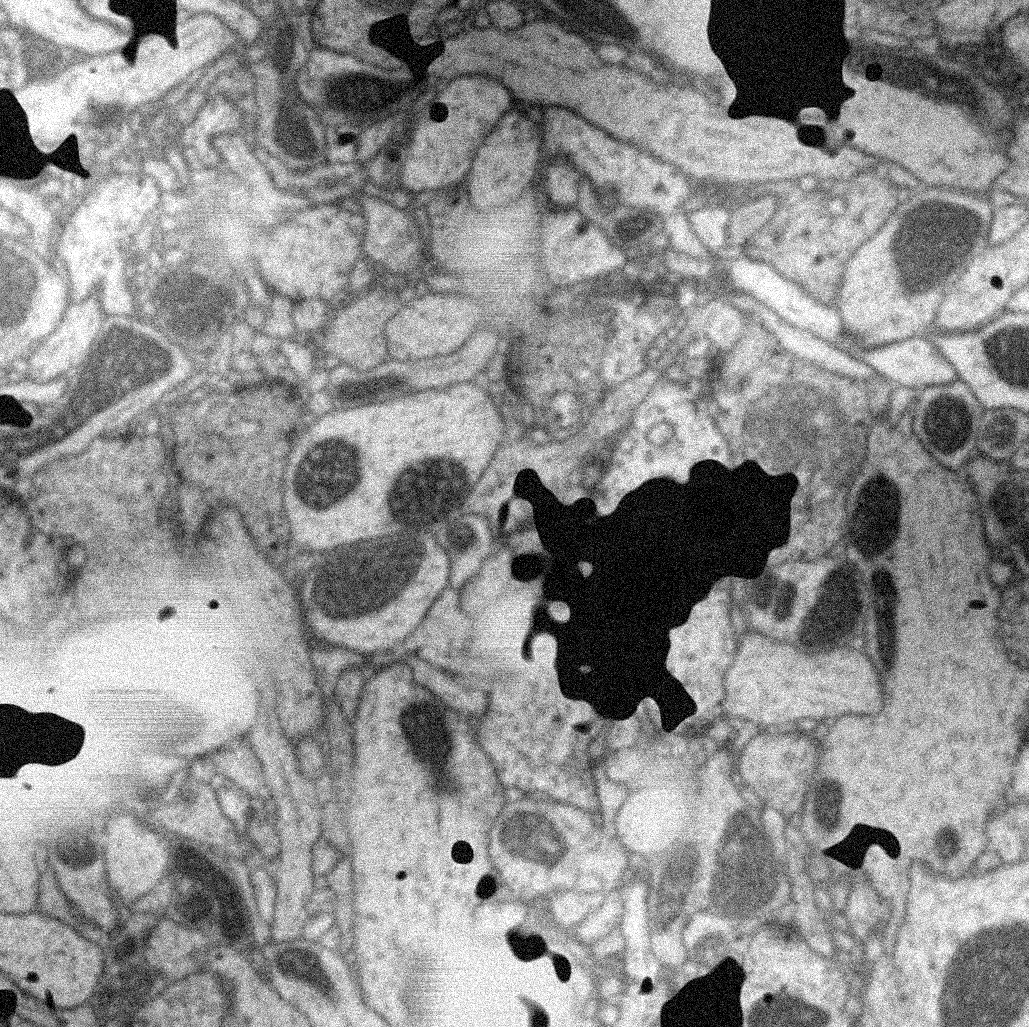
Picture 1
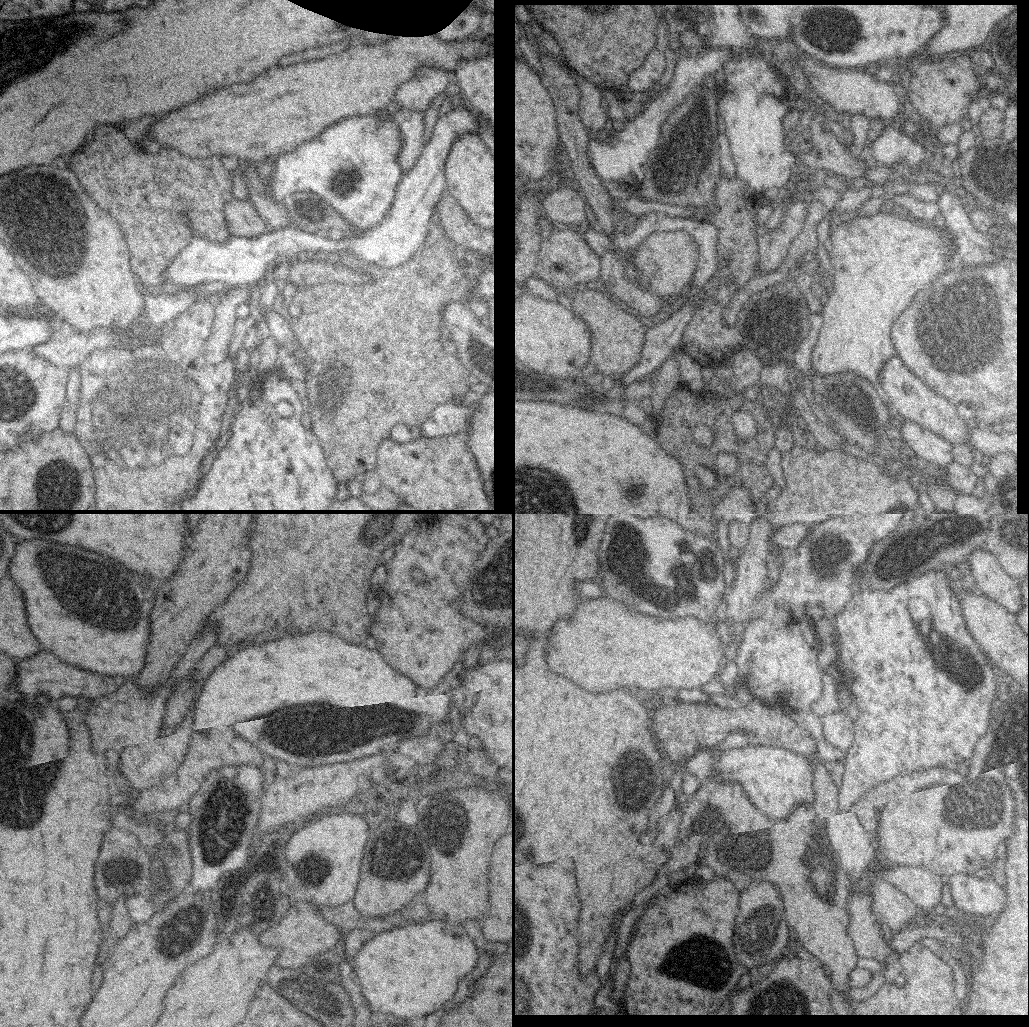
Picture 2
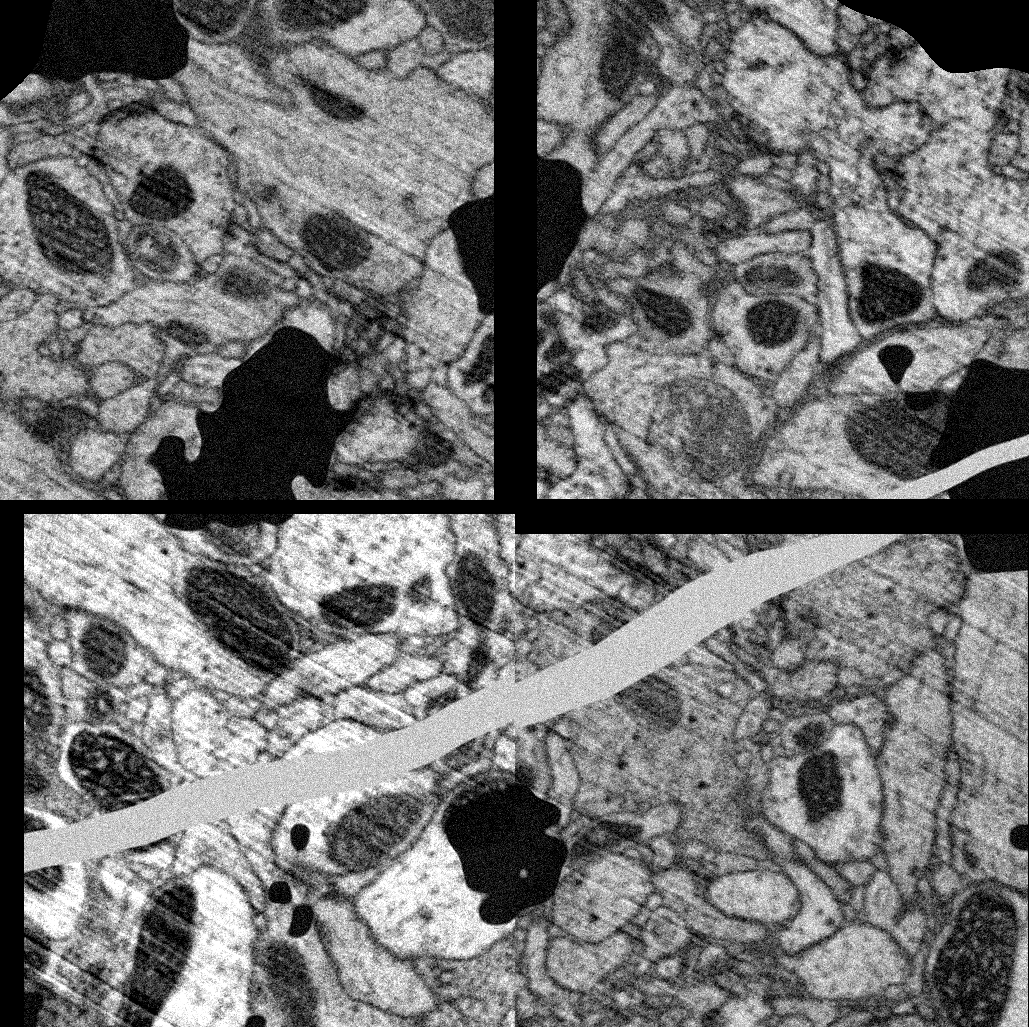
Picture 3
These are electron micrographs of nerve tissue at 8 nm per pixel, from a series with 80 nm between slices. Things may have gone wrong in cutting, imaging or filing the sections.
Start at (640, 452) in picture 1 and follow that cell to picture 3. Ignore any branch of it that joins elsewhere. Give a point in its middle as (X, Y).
(552, 566)

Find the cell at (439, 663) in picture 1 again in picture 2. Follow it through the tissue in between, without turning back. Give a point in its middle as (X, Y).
(8, 631)

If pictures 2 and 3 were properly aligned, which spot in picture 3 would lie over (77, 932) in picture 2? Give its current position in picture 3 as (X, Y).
(61, 588)

